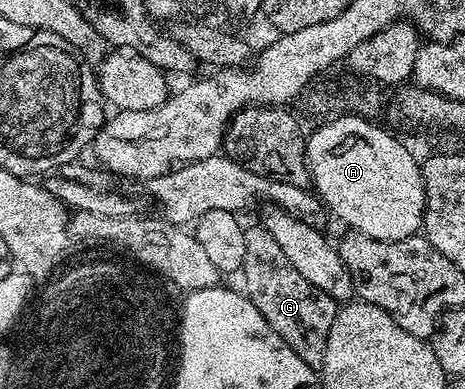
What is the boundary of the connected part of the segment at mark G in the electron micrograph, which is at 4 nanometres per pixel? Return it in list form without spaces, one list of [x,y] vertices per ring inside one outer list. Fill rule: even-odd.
[[[261,225],[246,227],[244,233],[244,261],[240,272],[241,290],[247,299],[256,305],[260,317],[272,325],[272,329],[304,361],[308,366],[318,369],[324,361],[324,349],[328,345],[328,333],[332,329],[332,321],[336,317],[339,304],[328,293],[316,289],[312,281],[308,281],[288,261],[284,249],[272,238],[272,233]]]

